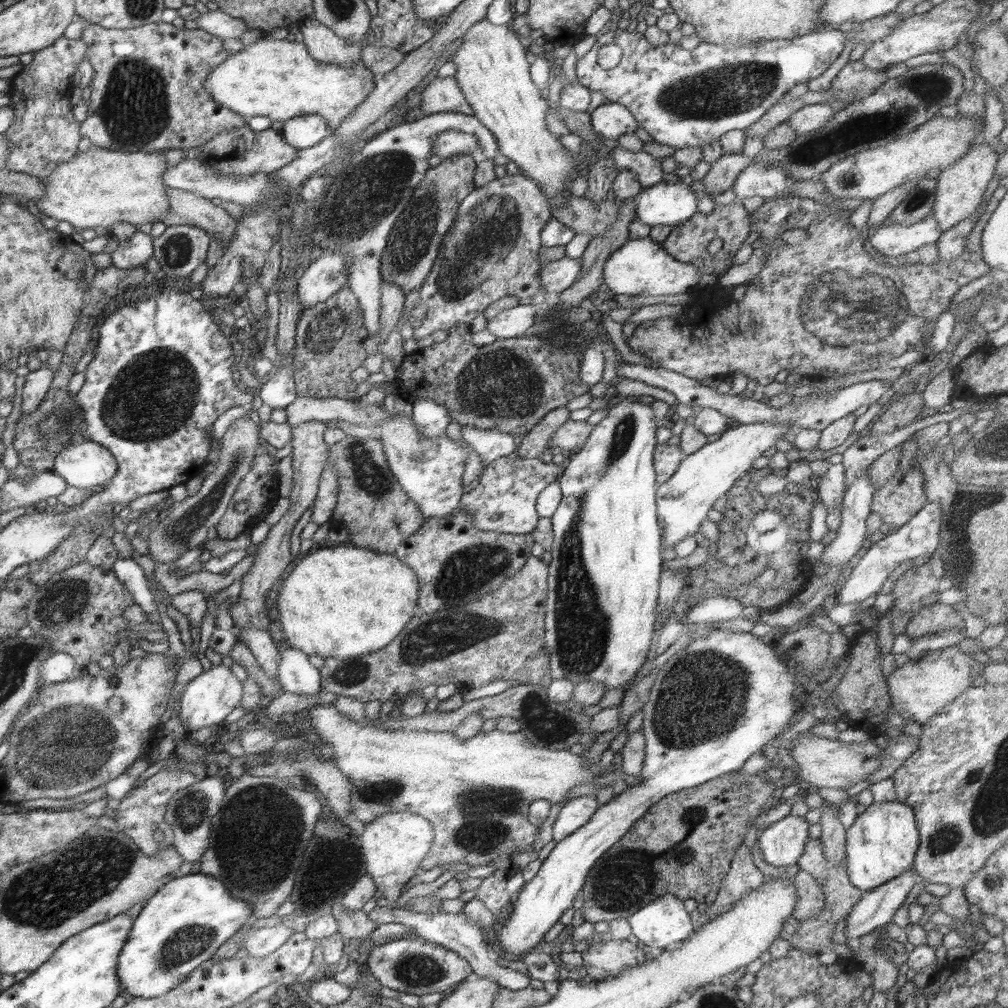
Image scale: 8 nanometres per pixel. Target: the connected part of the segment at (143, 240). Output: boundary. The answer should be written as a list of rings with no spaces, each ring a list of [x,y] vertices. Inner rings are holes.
[[[137,230],[130,240],[120,240],[118,247],[111,255],[112,264],[115,267],[121,267],[122,270],[147,265],[154,259],[153,237]]]

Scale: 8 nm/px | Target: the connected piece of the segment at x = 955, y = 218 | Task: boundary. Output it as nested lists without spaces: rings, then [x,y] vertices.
[[[982,142],[976,143],[970,147],[966,156],[936,176],[937,189],[930,215],[934,217],[940,230],[950,230],[955,224],[958,224],[961,220],[966,220],[967,216],[970,216],[979,208],[982,202],[982,194],[986,192],[986,186],[992,180],[997,169],[999,156],[1000,154],[996,152],[995,148]]]

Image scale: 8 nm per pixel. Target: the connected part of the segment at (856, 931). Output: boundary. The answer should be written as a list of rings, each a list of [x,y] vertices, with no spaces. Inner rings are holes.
[[[911,868],[908,872],[897,876],[894,880],[889,880],[886,884],[878,886],[878,888],[863,891],[862,898],[854,905],[852,912],[845,918],[848,920],[848,924],[845,926],[845,935],[851,940],[851,943],[845,944],[851,946],[859,936],[870,934],[878,928],[878,926],[885,927],[888,922],[892,921],[896,910],[904,905],[904,900],[908,898],[910,890],[912,890],[914,884],[918,882],[921,882],[921,878],[917,875],[917,872]]]

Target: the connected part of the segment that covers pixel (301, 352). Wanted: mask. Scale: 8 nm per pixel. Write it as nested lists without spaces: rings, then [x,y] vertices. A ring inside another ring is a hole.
[[[346,284],[340,291],[334,295],[330,295],[328,300],[324,302],[318,302],[314,306],[304,309],[302,316],[299,317],[297,322],[296,340],[297,346],[294,353],[294,366],[295,372],[293,374],[293,380],[297,393],[300,397],[314,397],[314,398],[326,398],[326,397],[338,397],[345,398],[346,400],[354,401],[357,398],[356,386],[357,383],[350,377],[353,370],[356,370],[369,356],[366,353],[364,347],[362,347],[363,338],[358,335],[359,329],[364,326],[363,324],[363,312],[359,307],[359,300],[356,295],[352,293],[352,290],[348,288]],[[333,310],[339,310],[342,316],[348,314],[348,318],[352,318],[352,322],[348,322],[350,326],[347,326],[343,337],[336,343],[334,347],[329,347],[328,351],[319,352],[314,348],[310,336],[310,324],[318,318],[320,312],[332,312]]]

